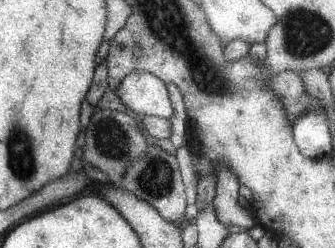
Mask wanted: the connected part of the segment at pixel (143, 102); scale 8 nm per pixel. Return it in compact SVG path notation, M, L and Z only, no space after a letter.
M128 72L113 91L122 105L140 118L168 119L173 114L165 83L148 72Z

